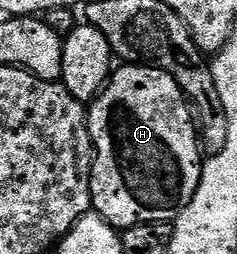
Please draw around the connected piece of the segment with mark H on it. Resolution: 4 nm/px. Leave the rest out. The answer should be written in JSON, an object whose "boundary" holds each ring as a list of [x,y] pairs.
{"boundary":[[[121,64],[91,102],[88,130],[94,150],[92,209],[113,229],[123,231],[151,221],[171,222],[183,211],[186,203],[190,203],[200,182],[202,142],[188,98],[166,71],[153,69],[151,65]]]}

